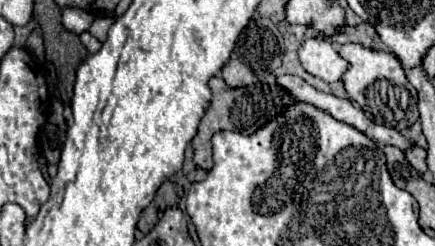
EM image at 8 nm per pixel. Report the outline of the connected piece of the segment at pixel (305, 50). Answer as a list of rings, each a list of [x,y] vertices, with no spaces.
[[[310,38],[298,48],[298,60],[306,72],[332,84],[342,78],[348,62],[338,56],[332,44],[324,38]]]

